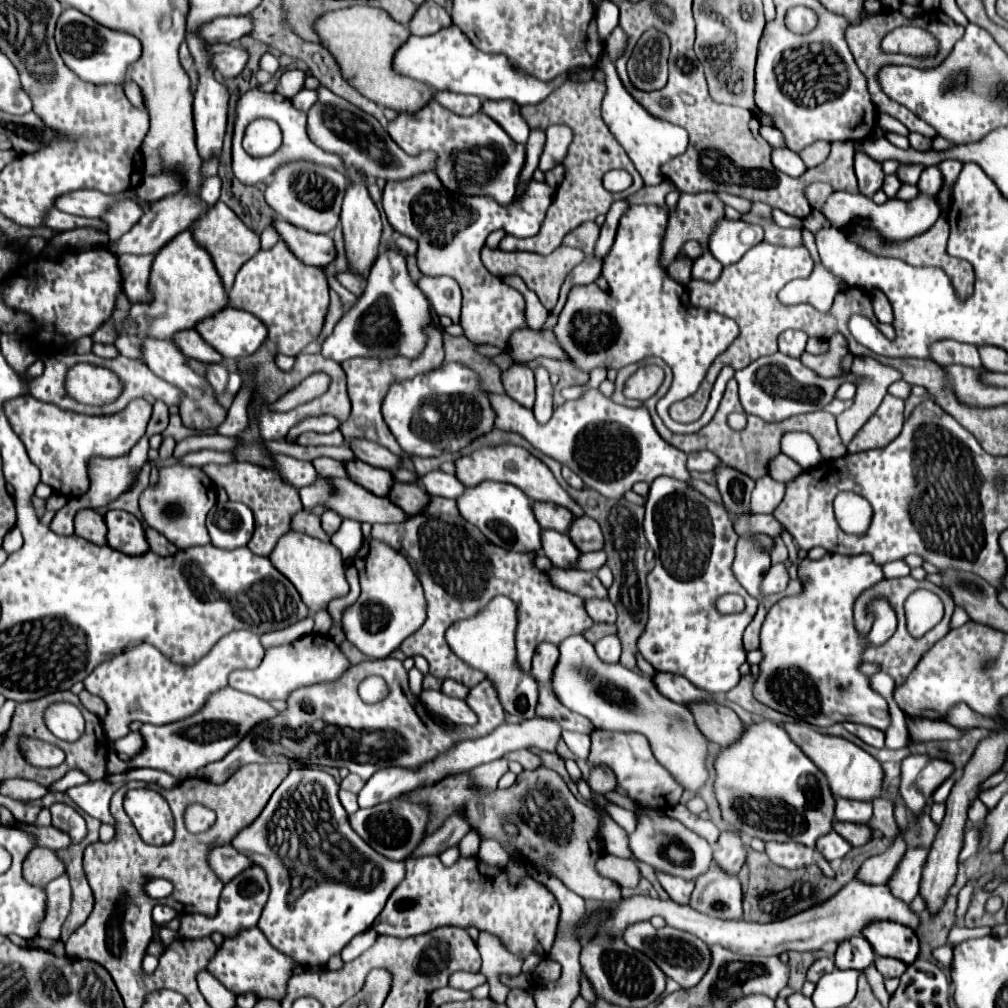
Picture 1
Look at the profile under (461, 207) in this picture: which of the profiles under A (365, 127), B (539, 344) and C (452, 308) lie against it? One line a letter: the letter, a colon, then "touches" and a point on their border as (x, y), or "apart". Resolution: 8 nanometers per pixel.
A: touches (409, 176)
B: touches (511, 333)
C: touches (459, 288)

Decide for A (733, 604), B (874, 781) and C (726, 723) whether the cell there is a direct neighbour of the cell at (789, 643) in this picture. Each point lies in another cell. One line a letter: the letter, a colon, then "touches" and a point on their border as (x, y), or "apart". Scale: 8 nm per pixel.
A: apart
B: touches (809, 725)
C: apart

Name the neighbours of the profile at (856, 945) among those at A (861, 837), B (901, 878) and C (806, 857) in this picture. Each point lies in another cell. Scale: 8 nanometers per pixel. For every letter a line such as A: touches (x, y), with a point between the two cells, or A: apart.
A: apart
B: apart
C: apart

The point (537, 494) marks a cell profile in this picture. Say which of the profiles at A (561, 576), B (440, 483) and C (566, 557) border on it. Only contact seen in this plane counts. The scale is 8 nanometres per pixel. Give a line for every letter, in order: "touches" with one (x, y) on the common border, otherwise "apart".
A: apart
B: touches (460, 481)
C: apart

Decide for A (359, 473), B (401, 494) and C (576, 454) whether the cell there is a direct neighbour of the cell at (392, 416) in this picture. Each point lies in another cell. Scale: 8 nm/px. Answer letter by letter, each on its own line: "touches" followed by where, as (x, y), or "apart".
A: apart
B: apart
C: touches (494, 409)

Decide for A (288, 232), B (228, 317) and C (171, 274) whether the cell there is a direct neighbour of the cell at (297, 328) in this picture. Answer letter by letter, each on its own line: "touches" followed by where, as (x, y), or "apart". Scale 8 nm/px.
A: touches (299, 257)
B: touches (255, 316)
C: touches (228, 297)

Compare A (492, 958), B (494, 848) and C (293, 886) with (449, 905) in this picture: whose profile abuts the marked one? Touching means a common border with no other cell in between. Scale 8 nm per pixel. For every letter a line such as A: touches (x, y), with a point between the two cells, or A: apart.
A: touches (502, 944)
B: touches (489, 864)
C: touches (391, 893)

